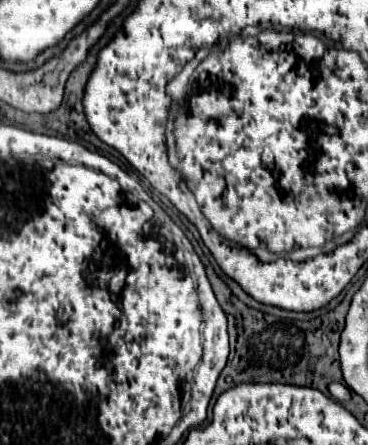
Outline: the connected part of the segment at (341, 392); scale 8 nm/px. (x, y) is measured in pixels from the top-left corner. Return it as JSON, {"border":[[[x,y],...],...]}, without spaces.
{"border":[[[332,382],[328,386],[328,390],[332,398],[337,401],[348,401],[351,399],[351,390],[344,384],[339,382]]]}

